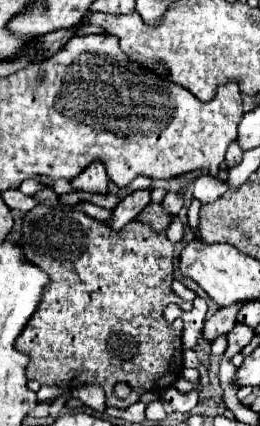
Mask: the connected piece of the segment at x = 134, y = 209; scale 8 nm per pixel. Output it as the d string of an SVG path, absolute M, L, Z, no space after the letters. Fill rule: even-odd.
M136 190L126 196L114 210L114 218L108 222L112 230L122 230L128 222L132 222L146 206L150 204L150 190Z

